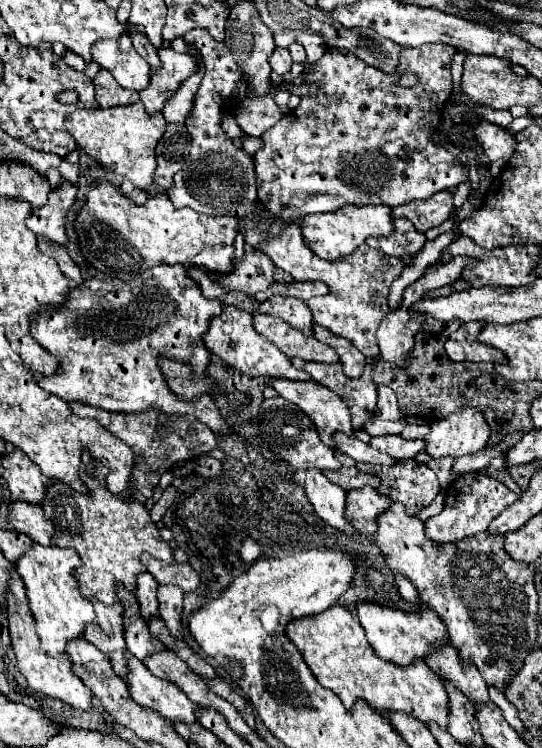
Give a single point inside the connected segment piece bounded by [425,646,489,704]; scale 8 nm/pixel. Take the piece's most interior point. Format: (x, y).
(444, 662)

